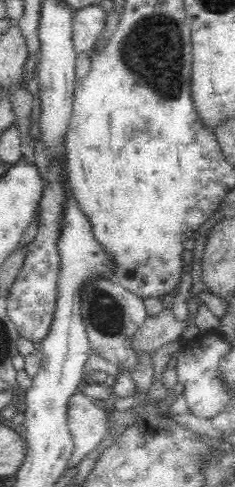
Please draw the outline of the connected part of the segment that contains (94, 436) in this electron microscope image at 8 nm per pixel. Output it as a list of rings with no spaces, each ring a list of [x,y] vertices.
[[[79,390],[68,399],[67,425],[69,426],[75,447],[68,460],[68,464],[66,464],[66,469],[68,467],[76,467],[90,451],[98,446],[100,441],[110,435],[108,431],[108,413],[98,407],[93,399]]]

